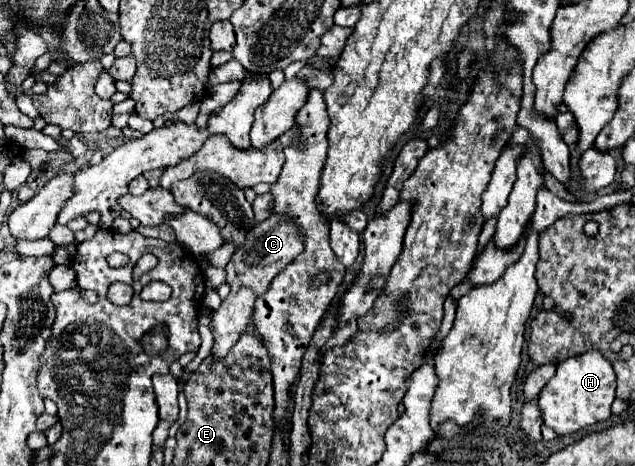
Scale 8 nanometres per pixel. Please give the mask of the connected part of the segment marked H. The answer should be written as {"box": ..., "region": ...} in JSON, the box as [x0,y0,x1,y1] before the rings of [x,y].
{"box":[538,350,616,436],"region":[[[596,350],[584,352],[580,356],[566,358],[558,364],[554,378],[542,388],[538,396],[538,406],[544,416],[544,424],[556,434],[568,436],[586,426],[604,422],[610,418],[610,406],[616,398],[616,374],[612,364]]]}

